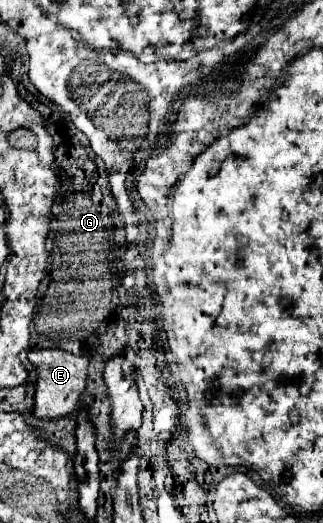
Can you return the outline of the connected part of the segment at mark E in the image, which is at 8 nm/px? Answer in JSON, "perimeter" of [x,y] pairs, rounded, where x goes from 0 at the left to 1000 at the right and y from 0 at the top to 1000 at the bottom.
{"perimeter":[[[111,669],[111,673],[87,673],[87,688],[118,707],[111,753],[105,753],[105,795],[136,803],[173,803],[235,788],[248,753],[260,750],[266,738],[272,681],[229,681],[198,669]]]}

